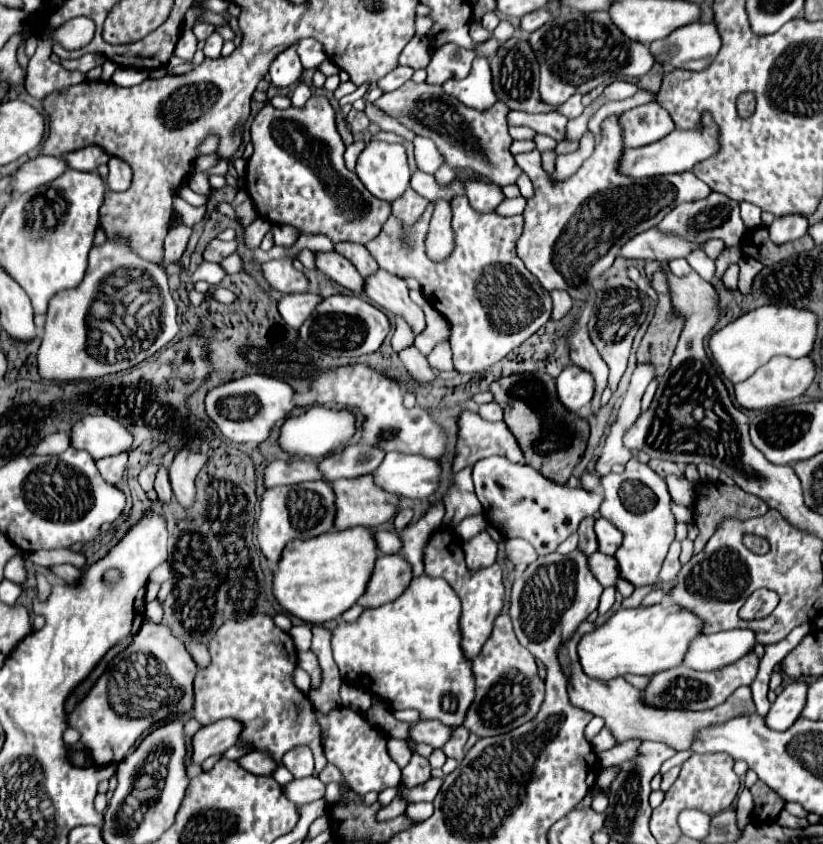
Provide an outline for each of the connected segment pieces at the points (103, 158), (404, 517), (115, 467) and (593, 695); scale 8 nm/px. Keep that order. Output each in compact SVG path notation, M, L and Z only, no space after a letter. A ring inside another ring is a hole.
M91 145L91 147L83 147L79 151L73 151L73 153L67 153L65 155L67 159L67 165L71 169L77 169L77 171L95 171L99 165L107 163L111 159L111 155L107 155L103 149L99 151L97 145Z
M401 509L401 511L397 511L397 515L393 517L393 525L395 525L397 531L401 531L403 527L407 527L407 525L411 523L411 519L413 519L413 511L411 511L411 509Z
M119 453L119 455L111 455L111 457L103 457L97 461L97 469L101 473L101 477L115 485L117 481L121 481L123 473L125 473L125 465L127 465L127 453Z
M583 621L577 631L569 637L567 643L563 643L559 647L559 665L563 669L563 673L569 677L569 699L575 707L589 711L597 717L605 719L605 727L611 731L611 735L615 737L617 745L629 741L629 739L639 739L639 741L661 741L669 747L673 747L675 751L685 751L691 747L691 735L695 735L695 731L699 727L707 727L707 723L719 721L719 719L729 719L731 715L741 715L741 713L755 713L753 701L751 701L751 689L749 687L739 687L731 699L727 699L727 703L715 707L715 709L707 709L707 711L687 711L687 709L679 709L679 711L671 711L671 709L659 709L653 705L643 703L641 691L633 685L629 685L623 677L619 679L611 679L611 683L595 683L595 679L587 679L587 675L583 675L579 657L577 657L577 643L581 639L583 633L595 629L593 623Z

